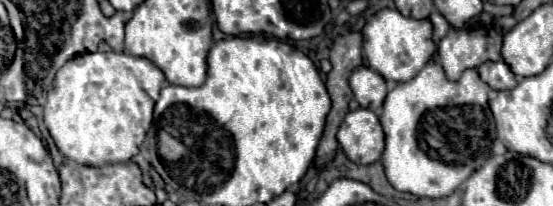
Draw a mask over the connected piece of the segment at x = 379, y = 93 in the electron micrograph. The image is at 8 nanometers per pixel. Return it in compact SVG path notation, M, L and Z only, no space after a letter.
M362 64L362 66L352 70L348 84L354 92L356 102L362 108L368 108L368 110L374 110L374 112L382 108L386 92L388 92L388 84L378 72L374 72L372 68Z

